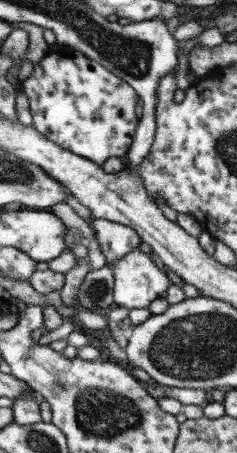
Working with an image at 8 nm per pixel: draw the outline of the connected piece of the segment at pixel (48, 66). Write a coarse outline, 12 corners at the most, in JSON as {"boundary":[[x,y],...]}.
{"boundary":[[55,43],[22,83],[32,125],[104,165],[124,161],[139,93]]}

